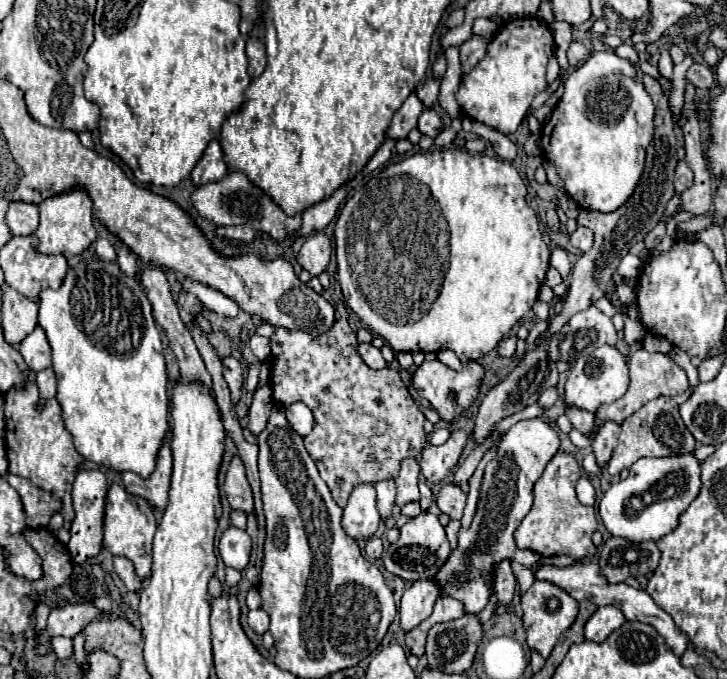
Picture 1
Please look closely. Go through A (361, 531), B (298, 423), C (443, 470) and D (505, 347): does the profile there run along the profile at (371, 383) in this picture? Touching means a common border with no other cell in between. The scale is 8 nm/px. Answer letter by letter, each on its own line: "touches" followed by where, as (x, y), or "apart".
A: touches (355, 489)
B: touches (311, 412)
C: touches (422, 450)
D: apart

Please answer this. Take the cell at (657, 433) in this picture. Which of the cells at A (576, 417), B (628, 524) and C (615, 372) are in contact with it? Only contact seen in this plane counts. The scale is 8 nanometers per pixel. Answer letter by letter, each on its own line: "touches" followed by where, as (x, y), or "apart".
A: apart
B: touches (660, 456)
C: apart

